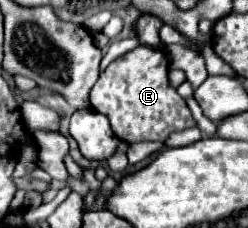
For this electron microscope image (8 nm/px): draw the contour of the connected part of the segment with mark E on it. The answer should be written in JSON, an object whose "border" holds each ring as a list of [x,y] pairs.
{"border":[[[140,44],[110,62],[94,84],[90,102],[96,112],[108,116],[114,134],[128,144],[144,140],[166,142],[172,132],[196,126],[184,98],[168,80],[168,58],[160,48]]]}

